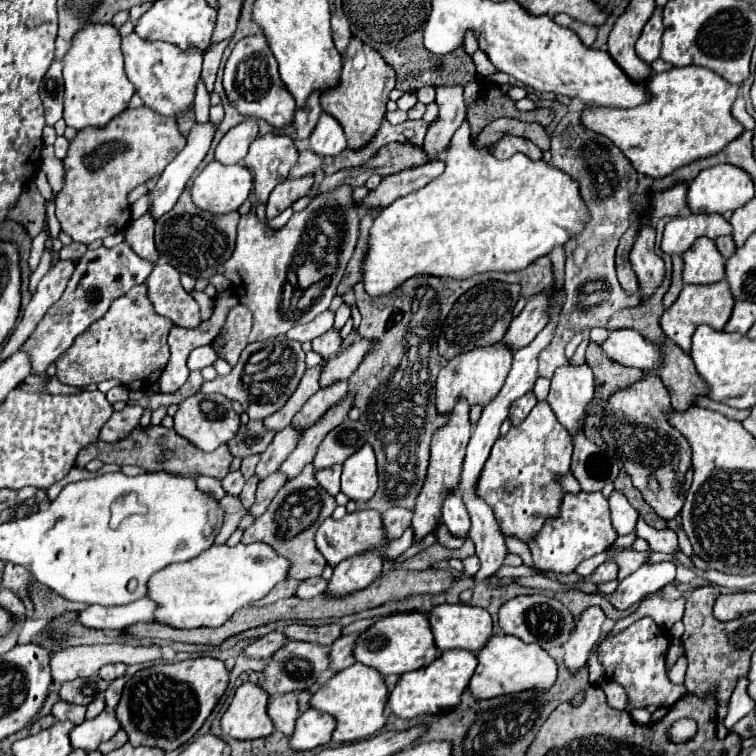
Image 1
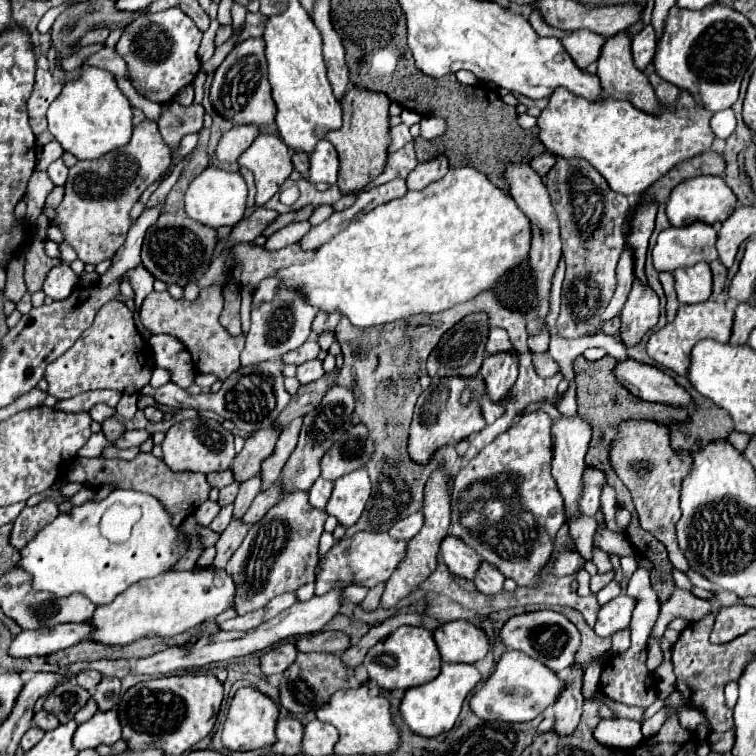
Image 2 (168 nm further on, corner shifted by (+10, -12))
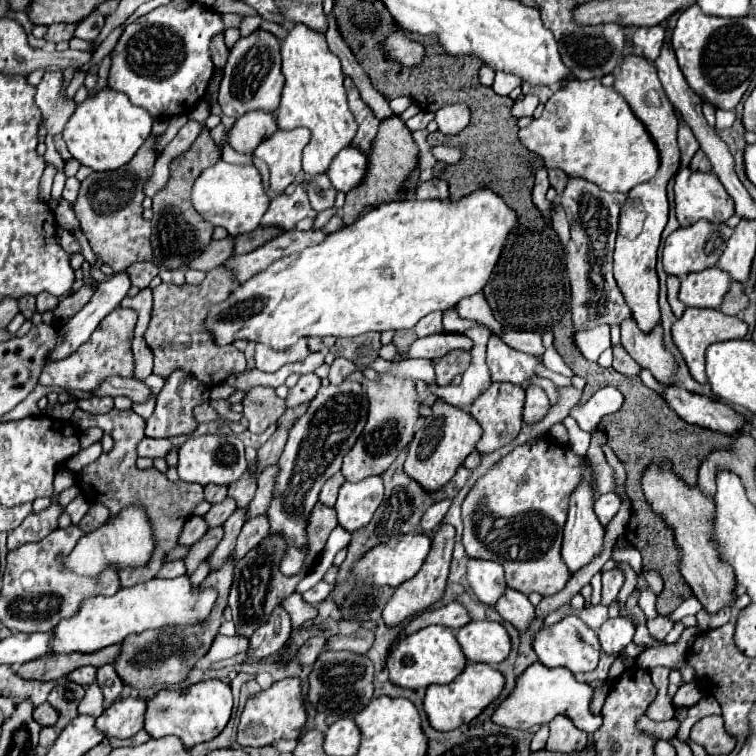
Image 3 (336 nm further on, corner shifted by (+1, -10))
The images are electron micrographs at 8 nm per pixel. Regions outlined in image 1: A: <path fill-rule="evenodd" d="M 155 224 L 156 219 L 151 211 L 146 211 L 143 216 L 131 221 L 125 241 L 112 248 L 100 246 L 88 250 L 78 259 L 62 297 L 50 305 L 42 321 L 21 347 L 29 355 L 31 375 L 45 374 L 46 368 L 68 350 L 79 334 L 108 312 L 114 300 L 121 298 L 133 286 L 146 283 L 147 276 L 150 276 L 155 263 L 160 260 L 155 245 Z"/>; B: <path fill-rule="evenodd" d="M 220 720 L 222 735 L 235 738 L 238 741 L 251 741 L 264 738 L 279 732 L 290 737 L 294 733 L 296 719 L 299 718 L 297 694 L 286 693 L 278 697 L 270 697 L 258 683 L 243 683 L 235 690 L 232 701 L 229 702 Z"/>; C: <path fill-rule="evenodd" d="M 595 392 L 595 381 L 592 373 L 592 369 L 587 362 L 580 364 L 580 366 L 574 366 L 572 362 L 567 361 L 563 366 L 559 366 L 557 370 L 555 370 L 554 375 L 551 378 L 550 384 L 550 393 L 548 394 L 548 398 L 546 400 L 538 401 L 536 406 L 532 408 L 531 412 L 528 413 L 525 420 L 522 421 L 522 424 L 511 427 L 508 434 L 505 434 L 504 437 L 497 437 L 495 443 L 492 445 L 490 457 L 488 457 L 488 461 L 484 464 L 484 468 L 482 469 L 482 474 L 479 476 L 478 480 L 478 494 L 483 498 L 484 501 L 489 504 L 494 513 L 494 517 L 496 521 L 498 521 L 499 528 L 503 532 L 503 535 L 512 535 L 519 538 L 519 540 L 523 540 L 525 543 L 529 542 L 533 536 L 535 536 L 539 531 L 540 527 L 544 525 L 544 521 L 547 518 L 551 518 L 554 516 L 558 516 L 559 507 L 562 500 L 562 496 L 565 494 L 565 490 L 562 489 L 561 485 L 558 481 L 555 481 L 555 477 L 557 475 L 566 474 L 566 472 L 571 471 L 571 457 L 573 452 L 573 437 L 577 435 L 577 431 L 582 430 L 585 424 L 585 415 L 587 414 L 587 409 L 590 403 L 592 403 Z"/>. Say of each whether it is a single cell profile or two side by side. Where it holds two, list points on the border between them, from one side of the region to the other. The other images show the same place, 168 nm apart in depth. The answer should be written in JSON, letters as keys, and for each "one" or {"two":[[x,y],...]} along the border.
{"A":{"two":[[125,241],[139,254],[154,263]]},"B":{"two":[[270,697],[266,704],[266,713],[275,730]]},"C":{"two":[[547,400],[557,420],[572,437]]}}

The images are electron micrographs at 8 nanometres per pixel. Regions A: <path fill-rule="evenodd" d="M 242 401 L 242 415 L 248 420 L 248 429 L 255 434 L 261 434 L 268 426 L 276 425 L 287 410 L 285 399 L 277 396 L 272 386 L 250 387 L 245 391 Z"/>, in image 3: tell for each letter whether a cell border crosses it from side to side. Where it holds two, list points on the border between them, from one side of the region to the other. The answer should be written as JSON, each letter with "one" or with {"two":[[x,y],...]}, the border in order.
{"A":"one"}

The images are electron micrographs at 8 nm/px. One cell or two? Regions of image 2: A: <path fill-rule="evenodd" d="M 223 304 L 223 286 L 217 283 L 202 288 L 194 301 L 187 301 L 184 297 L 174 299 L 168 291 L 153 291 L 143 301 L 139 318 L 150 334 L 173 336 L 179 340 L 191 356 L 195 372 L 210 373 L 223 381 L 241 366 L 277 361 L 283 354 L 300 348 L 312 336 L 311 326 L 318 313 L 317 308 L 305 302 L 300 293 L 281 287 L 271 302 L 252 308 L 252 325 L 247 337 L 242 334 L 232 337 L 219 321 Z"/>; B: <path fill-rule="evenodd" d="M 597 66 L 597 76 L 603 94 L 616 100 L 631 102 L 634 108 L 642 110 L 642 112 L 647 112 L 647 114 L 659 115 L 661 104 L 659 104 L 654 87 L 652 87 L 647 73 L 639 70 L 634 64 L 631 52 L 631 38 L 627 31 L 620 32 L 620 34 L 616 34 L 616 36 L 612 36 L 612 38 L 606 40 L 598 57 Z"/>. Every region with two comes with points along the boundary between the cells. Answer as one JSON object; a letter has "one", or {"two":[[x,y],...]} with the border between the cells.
{"A":{"two":[[245,337],[239,356],[241,365]]},"B":"one"}

